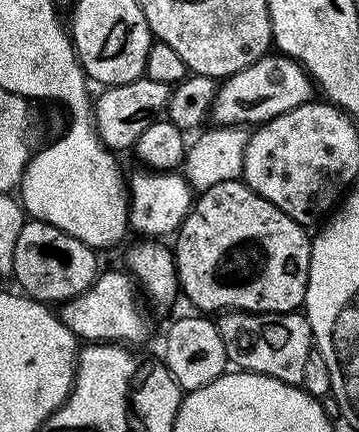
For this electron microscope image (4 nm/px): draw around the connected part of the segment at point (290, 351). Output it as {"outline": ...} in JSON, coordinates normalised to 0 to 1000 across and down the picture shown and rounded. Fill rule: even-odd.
{"outline":[[[630,720],[602,731],[599,745],[610,780],[621,780],[621,808],[632,808],[632,826],[652,852],[713,868],[766,873],[791,887],[838,889],[855,817],[877,810],[866,752],[847,727],[827,720],[791,720],[774,729],[724,729],[708,720]]]}

